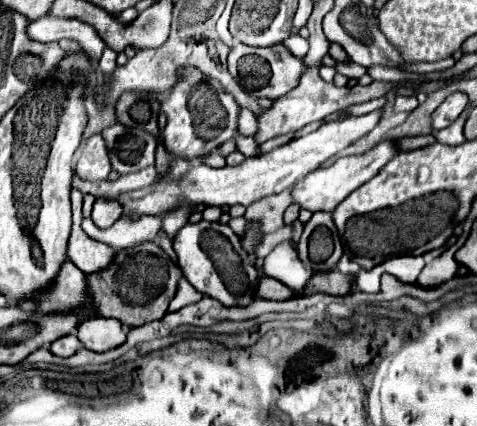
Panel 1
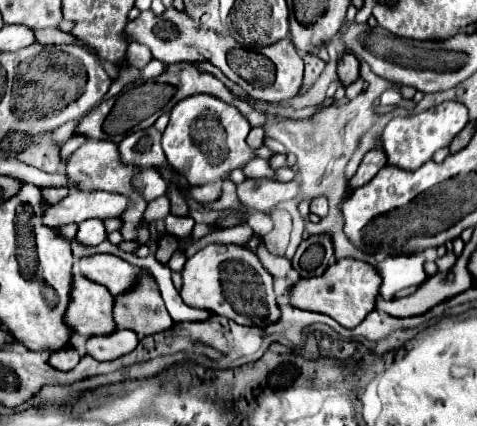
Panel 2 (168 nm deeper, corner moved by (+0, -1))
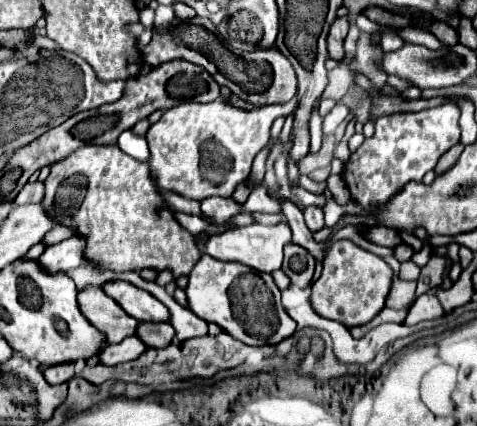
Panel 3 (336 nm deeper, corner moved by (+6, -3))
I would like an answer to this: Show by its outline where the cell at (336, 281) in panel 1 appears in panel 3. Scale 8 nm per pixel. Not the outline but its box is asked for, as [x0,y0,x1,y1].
[311,239,393,327]

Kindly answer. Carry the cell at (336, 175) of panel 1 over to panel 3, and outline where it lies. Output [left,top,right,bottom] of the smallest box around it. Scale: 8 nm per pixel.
[305,207,323,231]

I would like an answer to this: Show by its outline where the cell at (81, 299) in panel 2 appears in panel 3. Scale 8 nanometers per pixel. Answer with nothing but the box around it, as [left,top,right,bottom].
[77,287,139,343]

